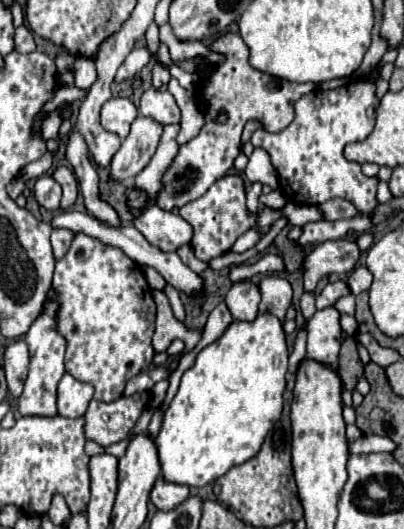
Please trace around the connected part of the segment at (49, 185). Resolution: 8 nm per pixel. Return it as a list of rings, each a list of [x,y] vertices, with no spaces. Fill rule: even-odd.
[[[44,174],[36,180],[34,184],[34,196],[38,200],[40,206],[44,206],[46,210],[58,210],[60,208],[60,196],[62,196],[62,188],[56,184],[56,180],[52,180],[50,174]]]

